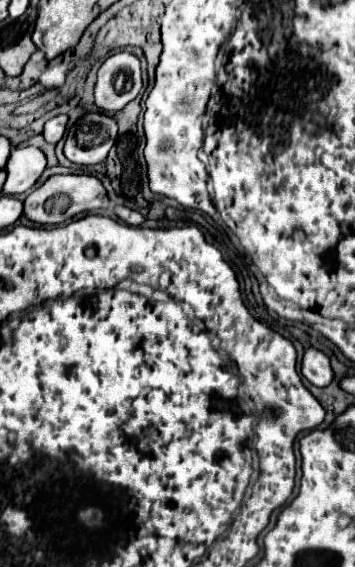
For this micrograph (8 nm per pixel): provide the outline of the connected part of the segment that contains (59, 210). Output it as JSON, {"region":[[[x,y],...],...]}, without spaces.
{"region":[[[53,175],[23,201],[23,215],[37,225],[61,225],[79,213],[111,207],[101,181],[91,175]]]}

